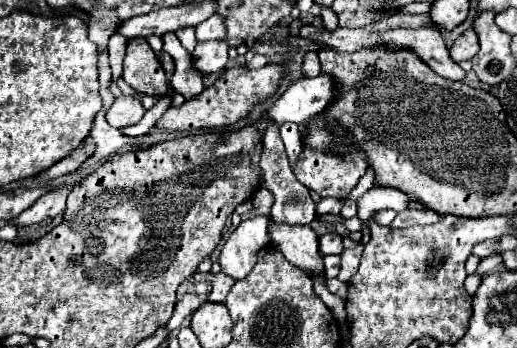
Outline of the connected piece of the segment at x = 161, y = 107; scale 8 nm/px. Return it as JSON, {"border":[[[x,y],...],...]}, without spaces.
{"border":[[[170,92],[166,98],[160,98],[160,100],[144,114],[144,118],[142,118],[138,124],[134,124],[134,126],[130,126],[130,128],[124,128],[122,134],[124,134],[124,136],[142,136],[142,134],[146,134],[146,132],[156,124],[156,120],[172,106],[172,96],[174,96],[174,92]]]}

